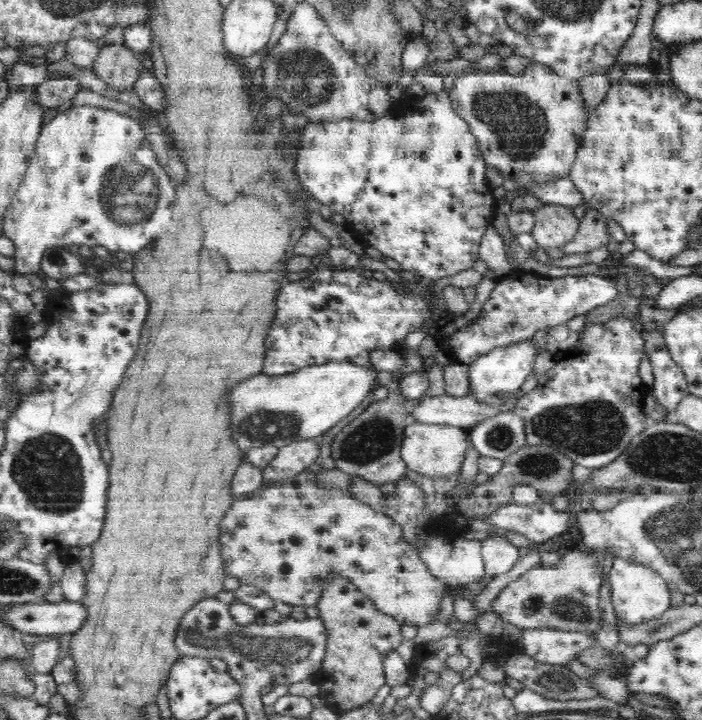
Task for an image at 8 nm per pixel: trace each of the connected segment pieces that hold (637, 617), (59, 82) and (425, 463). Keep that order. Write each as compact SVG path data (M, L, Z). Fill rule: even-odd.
M616 558L609 563L606 576L610 579L612 605L619 623L630 625L641 623L659 617L670 608L670 590L657 572L639 564Z
M49 78L35 87L33 102L37 102L44 109L58 107L72 100L81 88L78 80L74 78Z
M414 421L405 429L400 452L410 470L428 478L448 478L462 469L470 444L468 434L460 427Z

